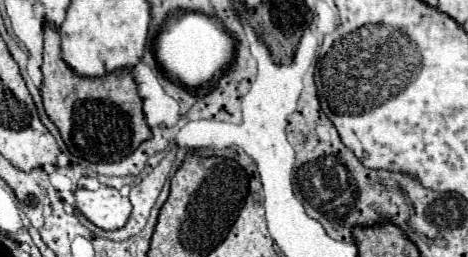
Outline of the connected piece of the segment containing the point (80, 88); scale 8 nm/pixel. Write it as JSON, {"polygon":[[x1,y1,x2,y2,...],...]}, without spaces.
{"polygon":[[46,27,42,73,44,81,40,93,44,111,58,127,72,155,90,163,114,163,134,153,142,141,152,137,130,69,116,69,100,79,82,79,62,61,58,31]]}

